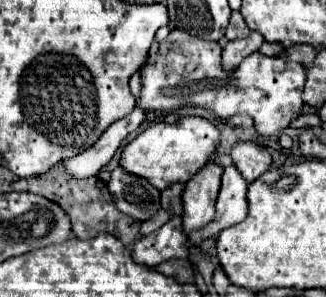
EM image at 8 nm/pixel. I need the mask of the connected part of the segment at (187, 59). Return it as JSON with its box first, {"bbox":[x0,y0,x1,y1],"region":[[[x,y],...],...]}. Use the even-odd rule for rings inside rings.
{"bbox":[137,29,307,137],"region":[[[179,29],[169,35],[177,35],[177,41],[161,43],[161,51],[155,65],[145,65],[141,71],[141,97],[137,105],[155,111],[173,111],[179,107],[205,107],[219,119],[227,119],[239,113],[249,115],[255,121],[255,131],[263,137],[281,135],[289,129],[291,121],[301,115],[303,109],[303,85],[307,69],[301,63],[287,63],[281,57],[267,57],[259,51],[251,53],[233,71],[221,67],[219,43],[191,37]]]}

